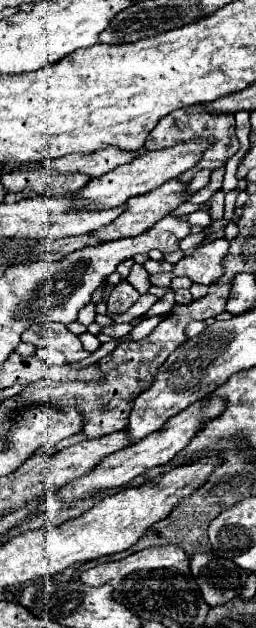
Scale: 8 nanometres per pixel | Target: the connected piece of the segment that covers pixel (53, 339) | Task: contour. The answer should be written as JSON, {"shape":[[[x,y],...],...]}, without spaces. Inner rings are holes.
{"shape":[[[42,323],[32,325],[24,335],[24,343],[32,343],[36,347],[54,347],[64,353],[68,363],[78,363],[86,357],[90,357],[90,351],[86,351],[80,343],[80,339],[68,331],[62,323]]]}

